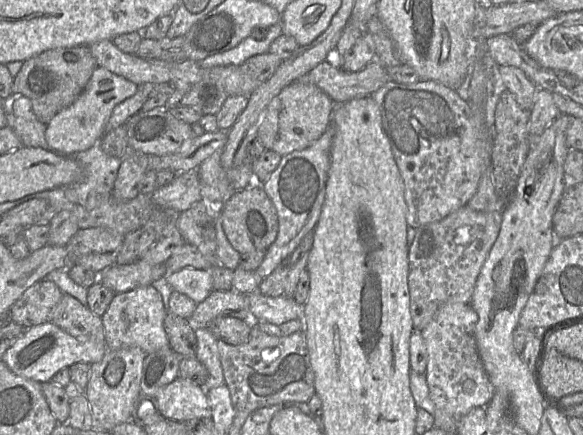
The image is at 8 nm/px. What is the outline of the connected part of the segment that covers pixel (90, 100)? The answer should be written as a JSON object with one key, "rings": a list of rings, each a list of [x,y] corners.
{"rings":[[[96,67],[79,97],[70,106],[59,111],[46,125],[45,138],[49,150],[63,156],[74,156],[100,143],[113,109],[135,95],[137,89],[134,82],[106,68]]]}

